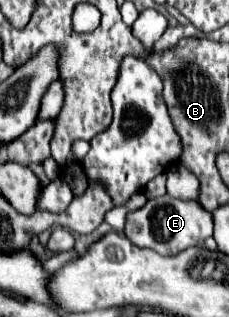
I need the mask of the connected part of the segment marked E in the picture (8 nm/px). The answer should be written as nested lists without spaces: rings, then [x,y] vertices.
[[[162,195],[148,199],[142,209],[128,215],[124,235],[138,247],[154,249],[160,255],[178,255],[186,247],[200,245],[212,235],[212,213],[206,213],[198,201],[182,201],[170,195]]]

